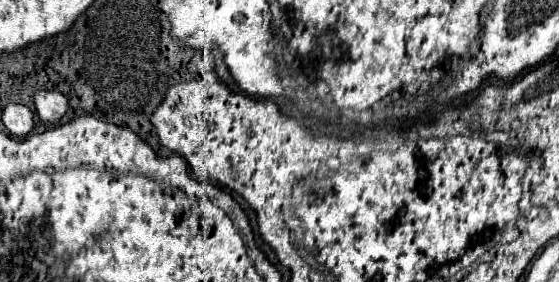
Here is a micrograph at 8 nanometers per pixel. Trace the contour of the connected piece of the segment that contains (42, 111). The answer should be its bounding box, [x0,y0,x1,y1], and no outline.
[34,90,68,124]

